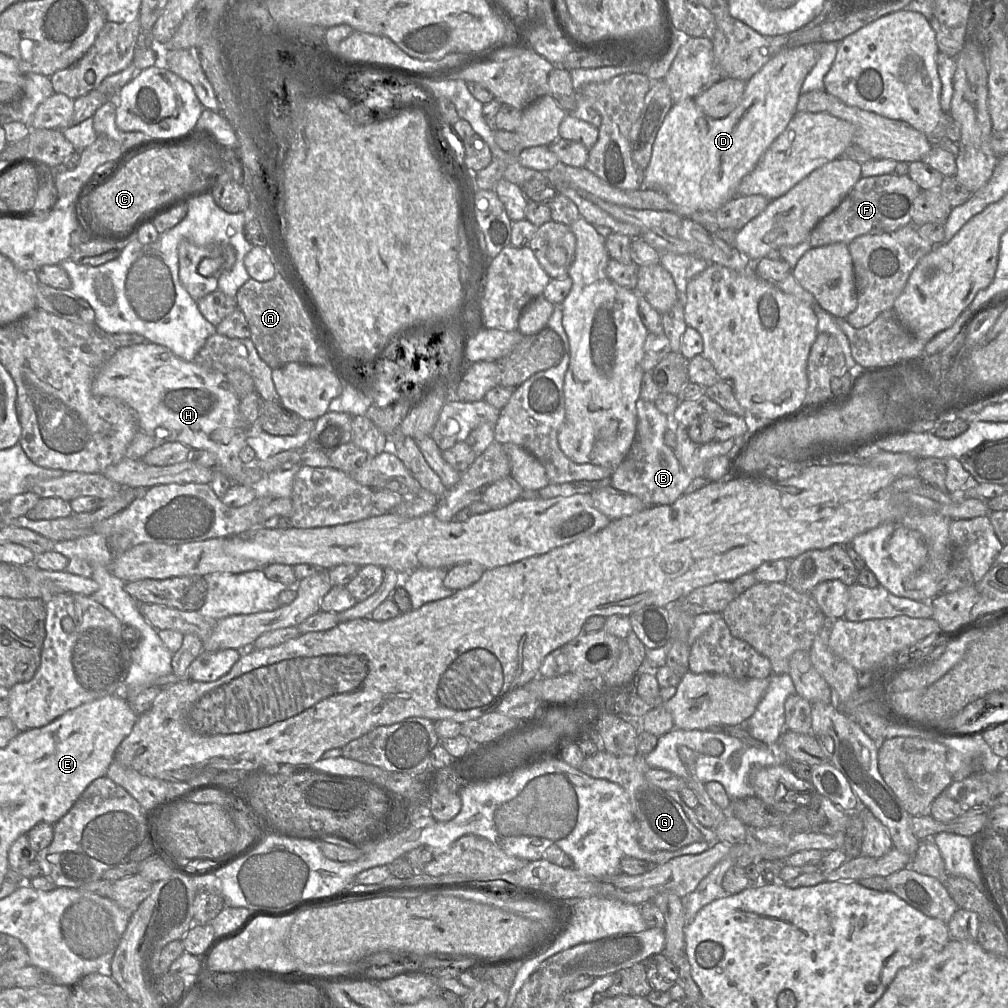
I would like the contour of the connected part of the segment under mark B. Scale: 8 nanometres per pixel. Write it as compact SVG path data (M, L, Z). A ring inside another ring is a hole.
M639 398L636 402L637 428L631 448L610 478L610 485L640 498L649 507L671 505L685 494L693 478L676 458L673 449L664 442L669 418L661 413L655 403Z

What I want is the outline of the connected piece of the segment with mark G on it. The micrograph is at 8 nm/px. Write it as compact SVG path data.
M604 750L585 757L579 770L586 775L605 779L621 786L627 793L636 821L639 845L649 852L676 851L695 842L704 842L703 835L693 826L682 808L678 792L666 792L646 779L649 769L645 756L618 756Z

